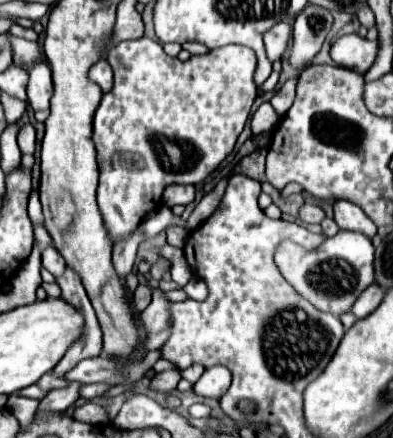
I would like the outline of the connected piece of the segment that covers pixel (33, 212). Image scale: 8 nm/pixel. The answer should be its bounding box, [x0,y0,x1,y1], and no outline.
[29,190,43,226]

